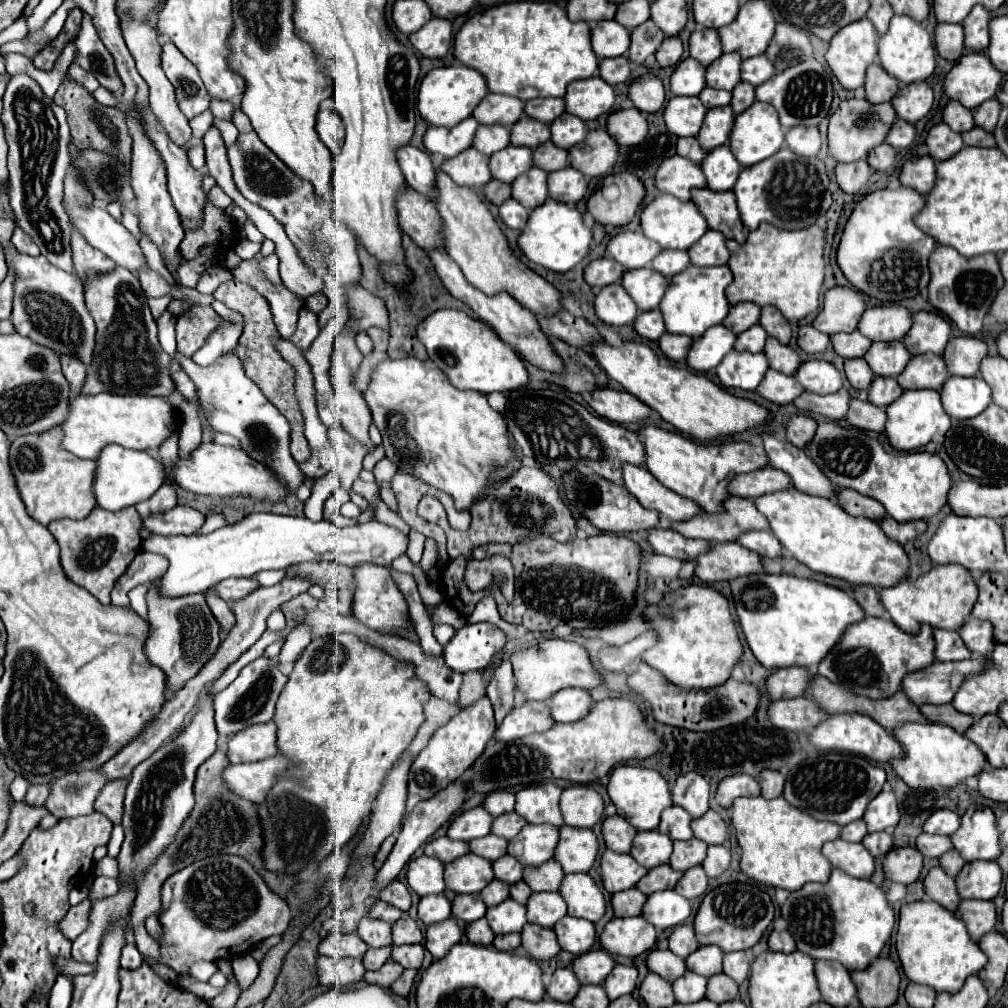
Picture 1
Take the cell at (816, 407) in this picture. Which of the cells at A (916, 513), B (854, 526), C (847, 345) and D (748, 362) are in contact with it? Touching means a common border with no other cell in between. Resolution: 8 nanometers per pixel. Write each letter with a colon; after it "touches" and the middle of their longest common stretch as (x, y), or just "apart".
A: touches (826, 419)
B: apart
C: apart
D: apart

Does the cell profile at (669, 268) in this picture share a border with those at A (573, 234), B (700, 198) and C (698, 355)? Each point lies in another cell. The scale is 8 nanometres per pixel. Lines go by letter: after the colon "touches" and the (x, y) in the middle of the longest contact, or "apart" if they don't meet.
A: apart
B: apart
C: apart

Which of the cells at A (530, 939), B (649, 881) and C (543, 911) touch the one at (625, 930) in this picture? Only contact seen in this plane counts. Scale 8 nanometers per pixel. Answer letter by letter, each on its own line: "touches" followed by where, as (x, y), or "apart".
A: apart
B: apart
C: apart

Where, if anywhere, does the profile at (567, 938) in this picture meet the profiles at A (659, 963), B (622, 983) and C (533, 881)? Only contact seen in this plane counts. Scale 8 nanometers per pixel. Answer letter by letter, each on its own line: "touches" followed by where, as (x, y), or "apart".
A: apart
B: apart
C: apart

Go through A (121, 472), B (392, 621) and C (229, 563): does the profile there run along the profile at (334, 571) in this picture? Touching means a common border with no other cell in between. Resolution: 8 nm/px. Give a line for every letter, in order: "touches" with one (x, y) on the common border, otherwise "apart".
A: apart
B: touches (354, 590)
C: touches (321, 560)

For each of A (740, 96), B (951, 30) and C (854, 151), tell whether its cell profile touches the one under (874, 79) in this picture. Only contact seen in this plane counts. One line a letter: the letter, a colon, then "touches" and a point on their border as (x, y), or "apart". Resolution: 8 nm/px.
A: apart
B: apart
C: touches (873, 103)

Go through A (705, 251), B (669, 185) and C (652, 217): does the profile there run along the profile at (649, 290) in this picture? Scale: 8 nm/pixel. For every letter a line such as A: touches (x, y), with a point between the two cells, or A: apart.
A: apart
B: apart
C: apart

